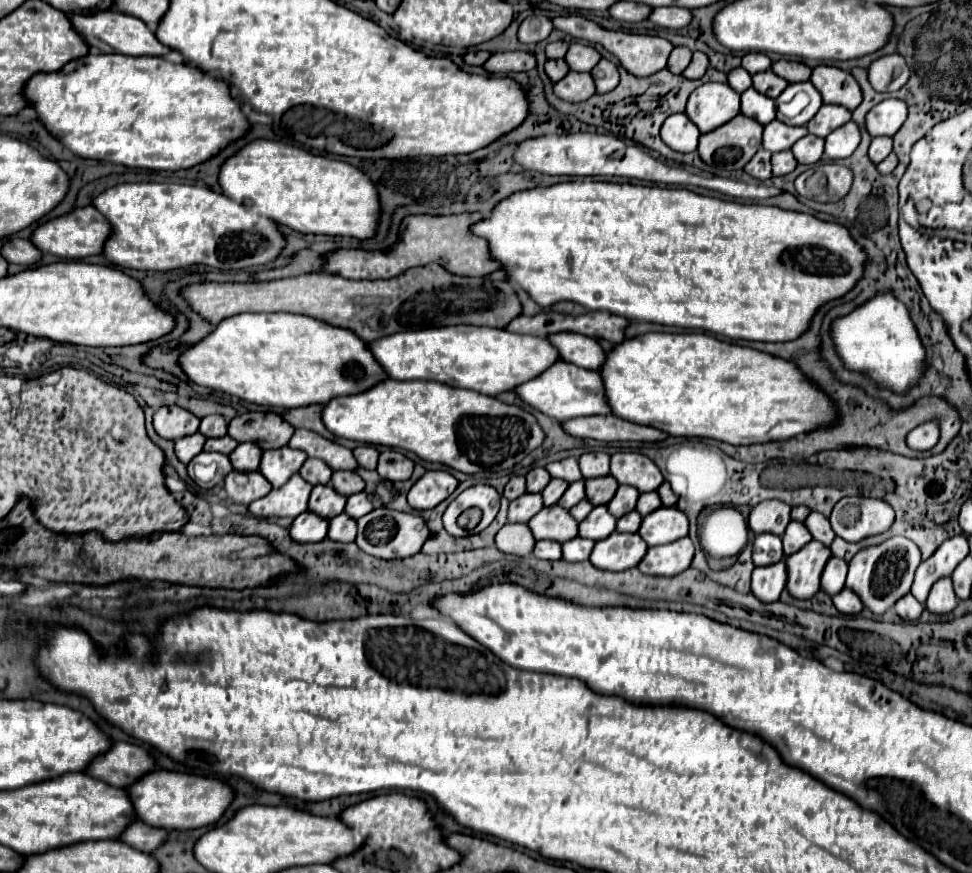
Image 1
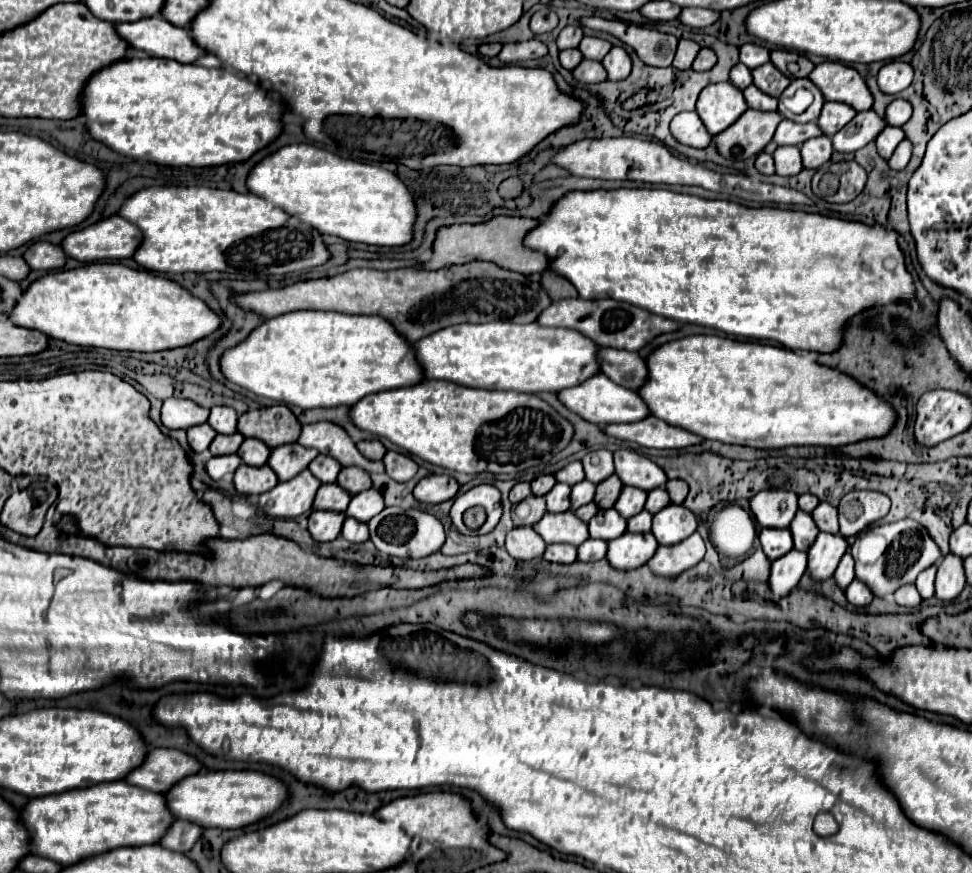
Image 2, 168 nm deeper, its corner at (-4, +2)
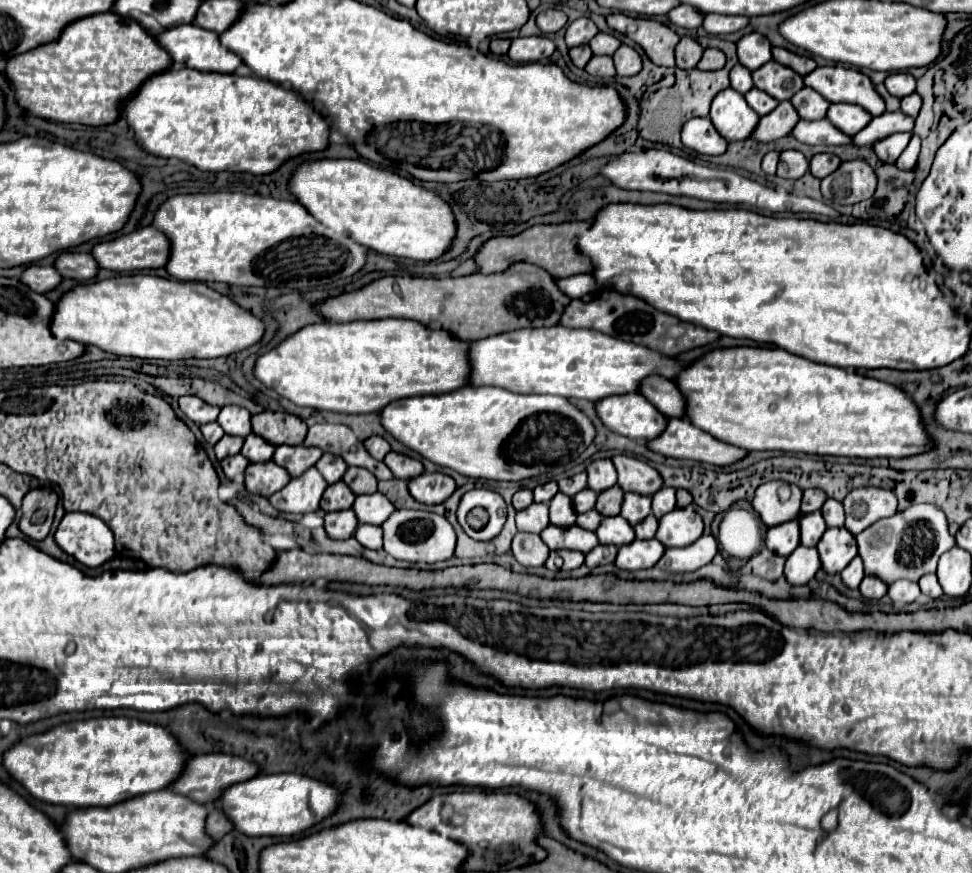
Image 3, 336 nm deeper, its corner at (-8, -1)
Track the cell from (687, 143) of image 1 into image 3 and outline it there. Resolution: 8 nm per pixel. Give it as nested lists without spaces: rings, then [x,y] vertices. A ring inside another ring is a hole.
[[[709,118],[689,120],[683,126],[681,140],[687,148],[691,148],[699,154],[707,154],[707,156],[719,156],[729,146],[729,142],[723,140],[723,136],[719,136],[719,132],[715,130],[715,126],[711,124]]]

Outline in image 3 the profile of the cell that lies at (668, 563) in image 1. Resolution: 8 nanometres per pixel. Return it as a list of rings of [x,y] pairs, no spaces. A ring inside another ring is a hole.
[[[701,536],[697,542],[685,548],[667,548],[657,568],[665,572],[695,572],[709,564],[717,554],[717,540],[713,536]]]

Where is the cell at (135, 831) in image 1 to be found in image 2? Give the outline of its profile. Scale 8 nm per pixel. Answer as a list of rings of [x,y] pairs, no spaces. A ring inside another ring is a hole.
[[[177,819],[169,825],[169,829],[165,831],[165,835],[161,837],[159,845],[165,847],[165,849],[171,849],[171,851],[179,851],[179,853],[185,853],[193,847],[193,843],[199,839],[201,835],[201,827],[191,823],[191,821],[183,821],[183,819]]]

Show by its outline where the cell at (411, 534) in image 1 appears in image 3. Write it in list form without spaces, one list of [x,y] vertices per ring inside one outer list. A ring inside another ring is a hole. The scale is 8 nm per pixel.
[[[395,510],[383,522],[383,550],[397,560],[407,562],[441,562],[449,560],[455,552],[455,530],[445,516],[423,510]]]

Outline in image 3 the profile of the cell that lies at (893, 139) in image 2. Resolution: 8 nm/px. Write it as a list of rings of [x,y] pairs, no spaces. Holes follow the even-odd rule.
[[[891,134],[887,138],[877,140],[873,144],[873,150],[879,156],[879,160],[895,162],[901,156],[901,152],[905,150],[905,146],[909,144],[909,138],[911,138],[911,134]]]

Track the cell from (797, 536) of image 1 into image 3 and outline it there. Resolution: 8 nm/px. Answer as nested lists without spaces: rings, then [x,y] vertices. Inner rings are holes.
[[[819,510],[813,514],[801,516],[801,544],[803,546],[817,546],[825,530],[827,530],[827,524]]]

